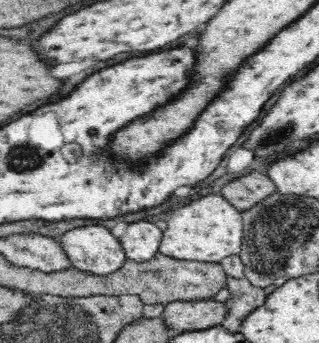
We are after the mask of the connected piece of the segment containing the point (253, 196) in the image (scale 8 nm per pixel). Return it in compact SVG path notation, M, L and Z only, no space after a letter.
M262 173L244 175L244 177L240 177L240 179L222 187L222 195L240 211L254 207L258 201L270 197L272 193L276 193L276 187Z

